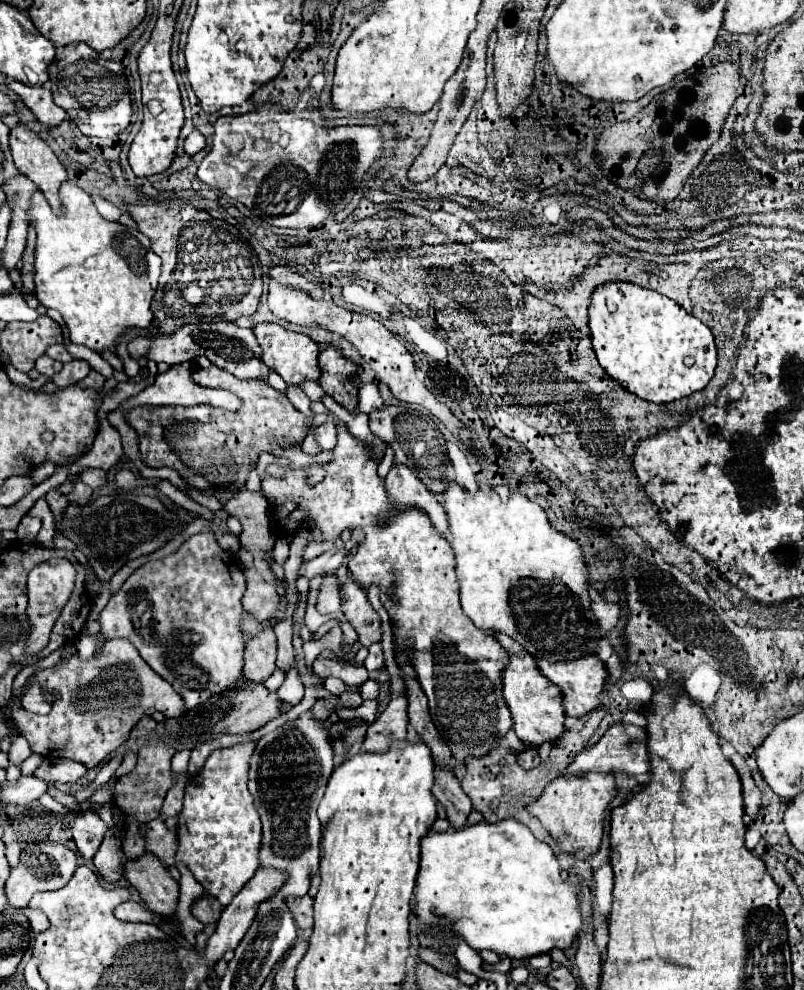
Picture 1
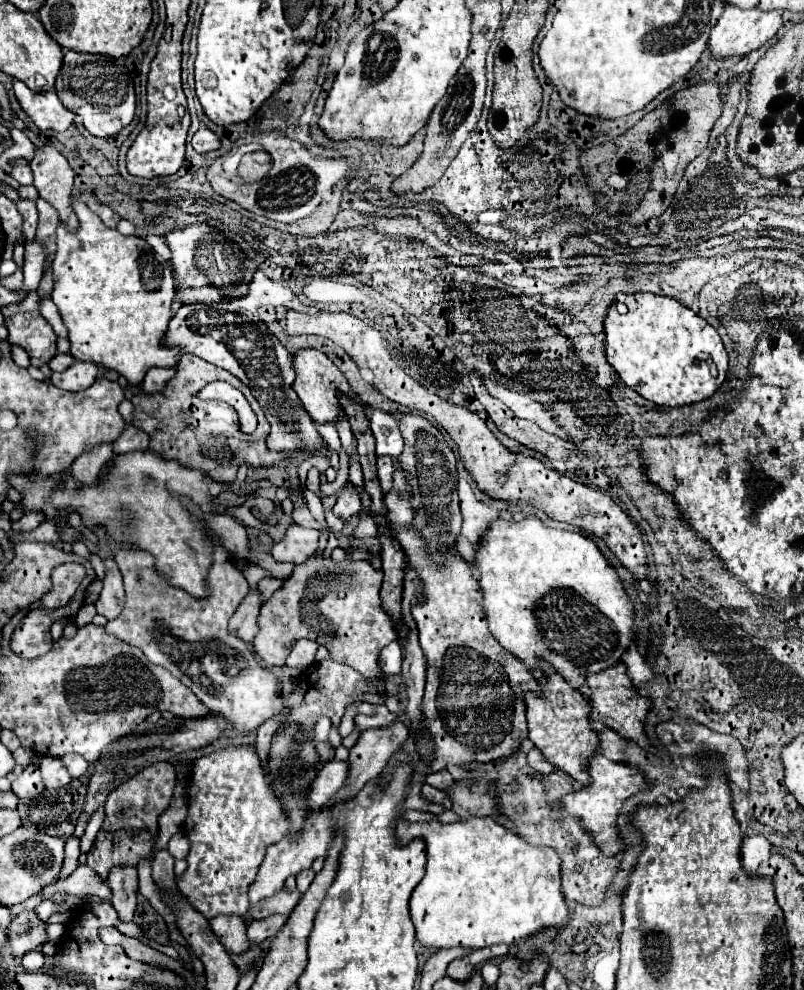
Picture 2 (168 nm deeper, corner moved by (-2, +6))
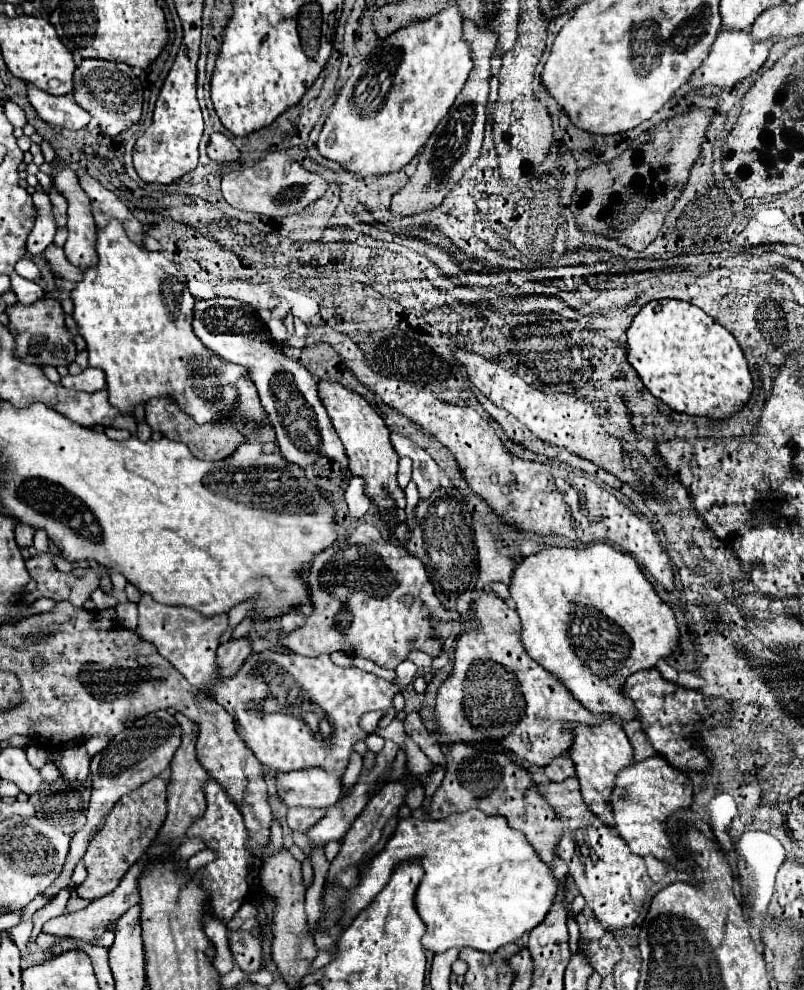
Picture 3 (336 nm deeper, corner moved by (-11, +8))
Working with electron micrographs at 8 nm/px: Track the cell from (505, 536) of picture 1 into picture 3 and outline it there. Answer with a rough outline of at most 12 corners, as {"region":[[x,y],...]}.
{"region":[[607,543],[547,547],[509,591],[527,653],[591,713],[673,655],[673,609]]}

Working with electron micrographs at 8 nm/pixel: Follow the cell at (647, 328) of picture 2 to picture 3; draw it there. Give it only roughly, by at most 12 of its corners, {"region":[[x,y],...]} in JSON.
{"region":[[675,299],[647,303],[629,363],[673,411],[723,421],[751,399],[737,339]]}

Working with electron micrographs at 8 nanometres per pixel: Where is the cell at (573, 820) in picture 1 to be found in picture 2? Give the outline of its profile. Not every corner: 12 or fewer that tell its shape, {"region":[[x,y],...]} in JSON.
{"region":[[594,757],[590,783],[560,797],[600,851],[624,847],[616,815],[646,787],[624,763]]}

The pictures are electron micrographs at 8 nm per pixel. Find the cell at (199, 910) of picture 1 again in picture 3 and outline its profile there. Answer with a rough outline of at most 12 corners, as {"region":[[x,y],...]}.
{"region":[[247,931],[229,935],[241,971],[261,969],[261,941]]}

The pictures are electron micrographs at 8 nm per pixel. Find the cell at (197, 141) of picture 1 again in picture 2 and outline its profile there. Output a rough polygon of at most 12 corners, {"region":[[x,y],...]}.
{"region":[[206,127],[192,137],[198,153],[208,153],[220,147],[220,139]]}

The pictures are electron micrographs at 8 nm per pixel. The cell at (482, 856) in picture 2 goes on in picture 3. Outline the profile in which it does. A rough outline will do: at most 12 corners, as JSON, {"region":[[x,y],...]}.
{"region":[[505,817],[401,819],[341,927],[421,859],[415,909],[433,953],[495,953],[545,919],[551,867]]}

